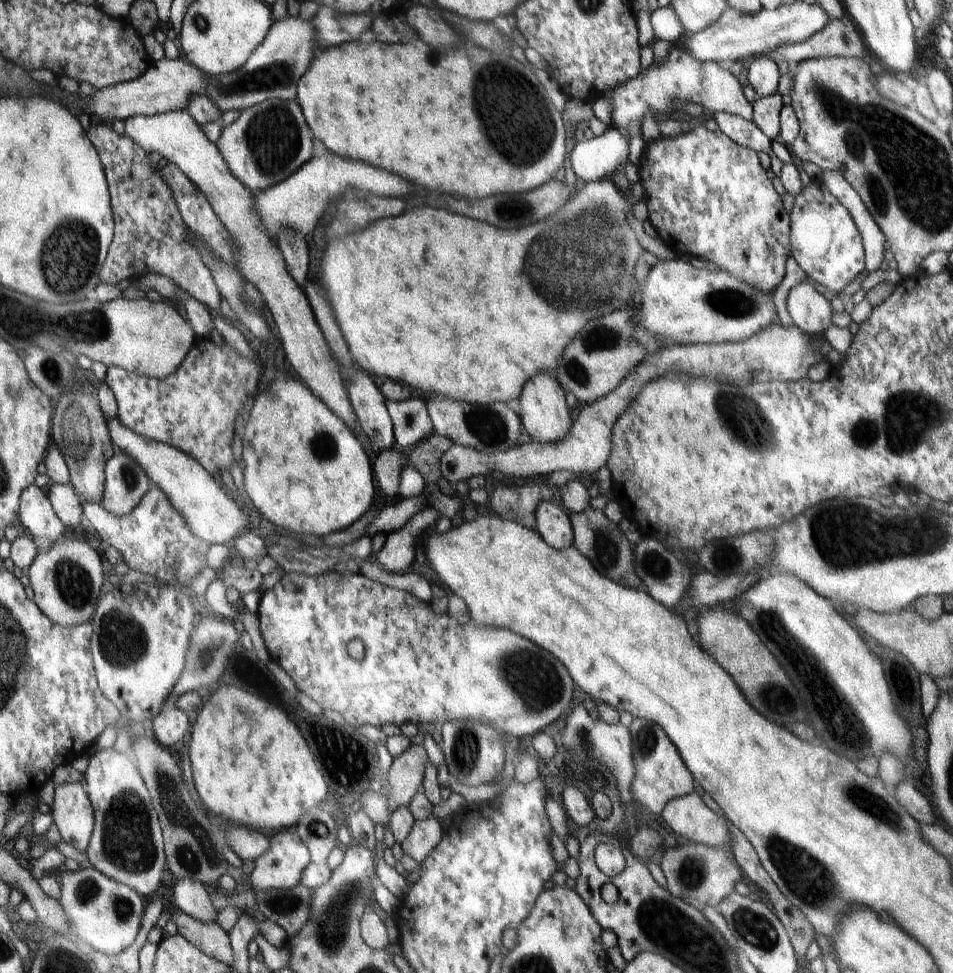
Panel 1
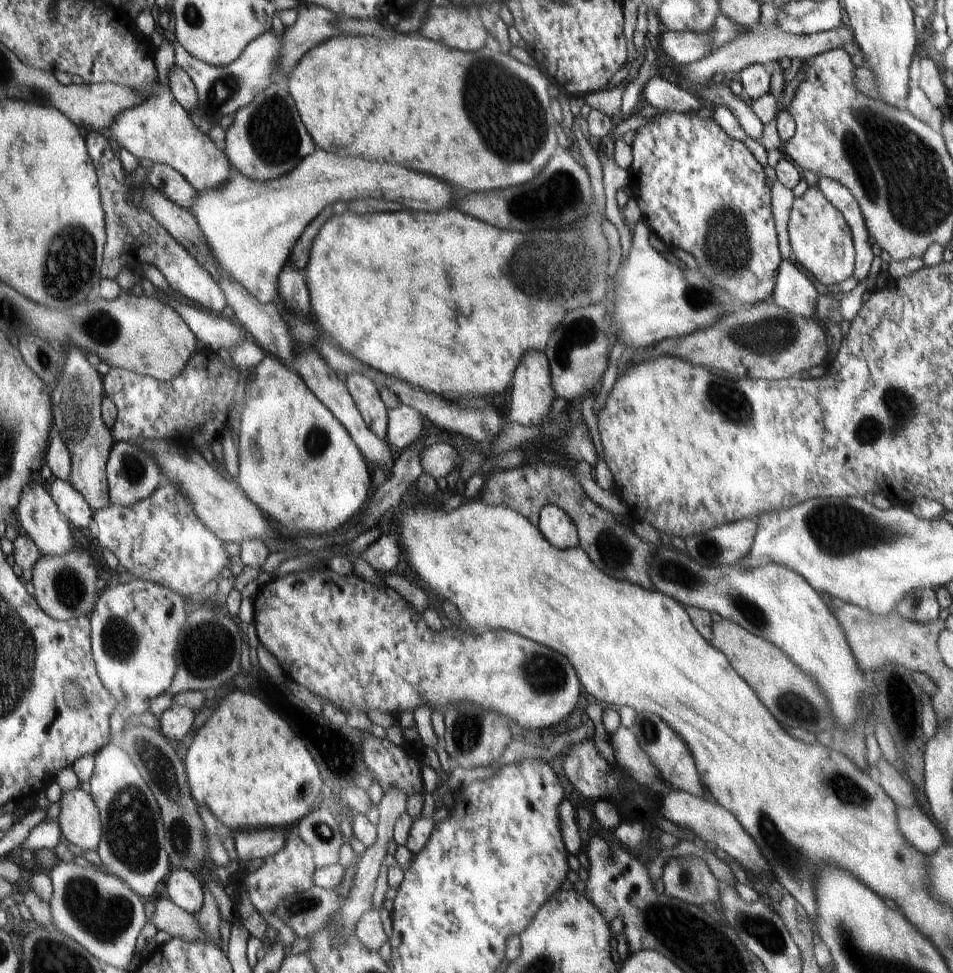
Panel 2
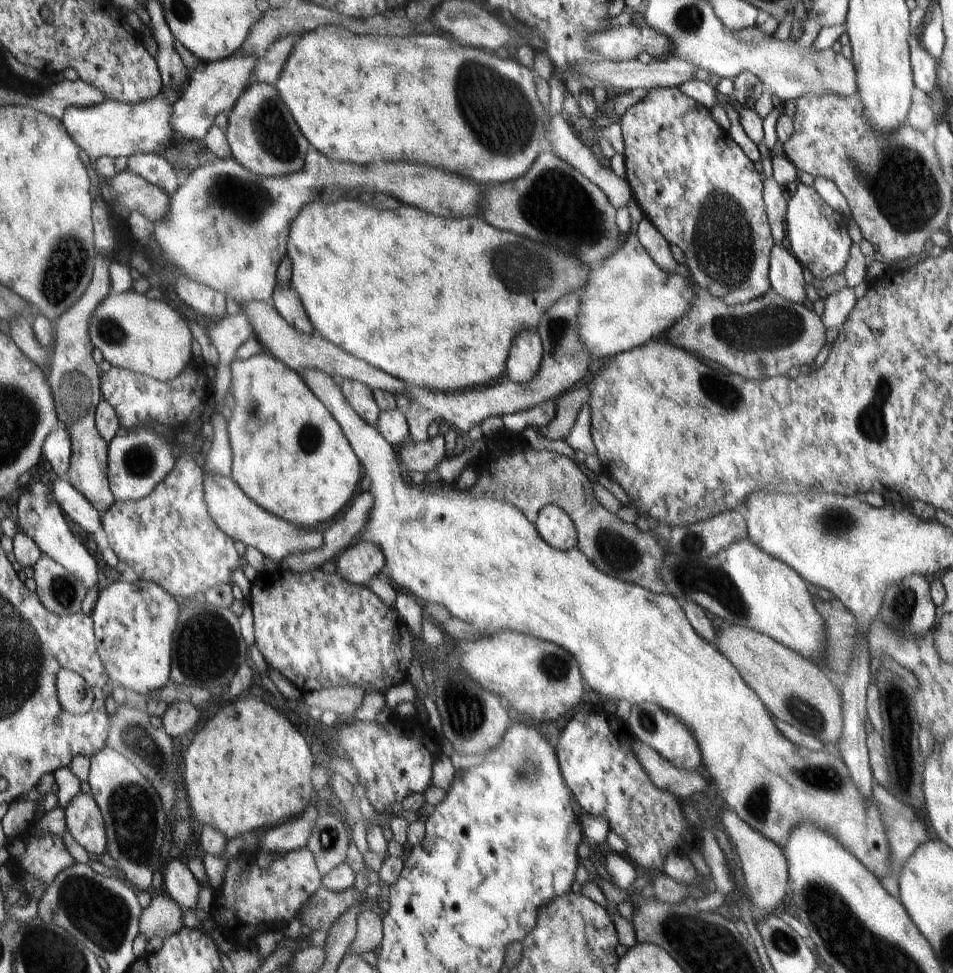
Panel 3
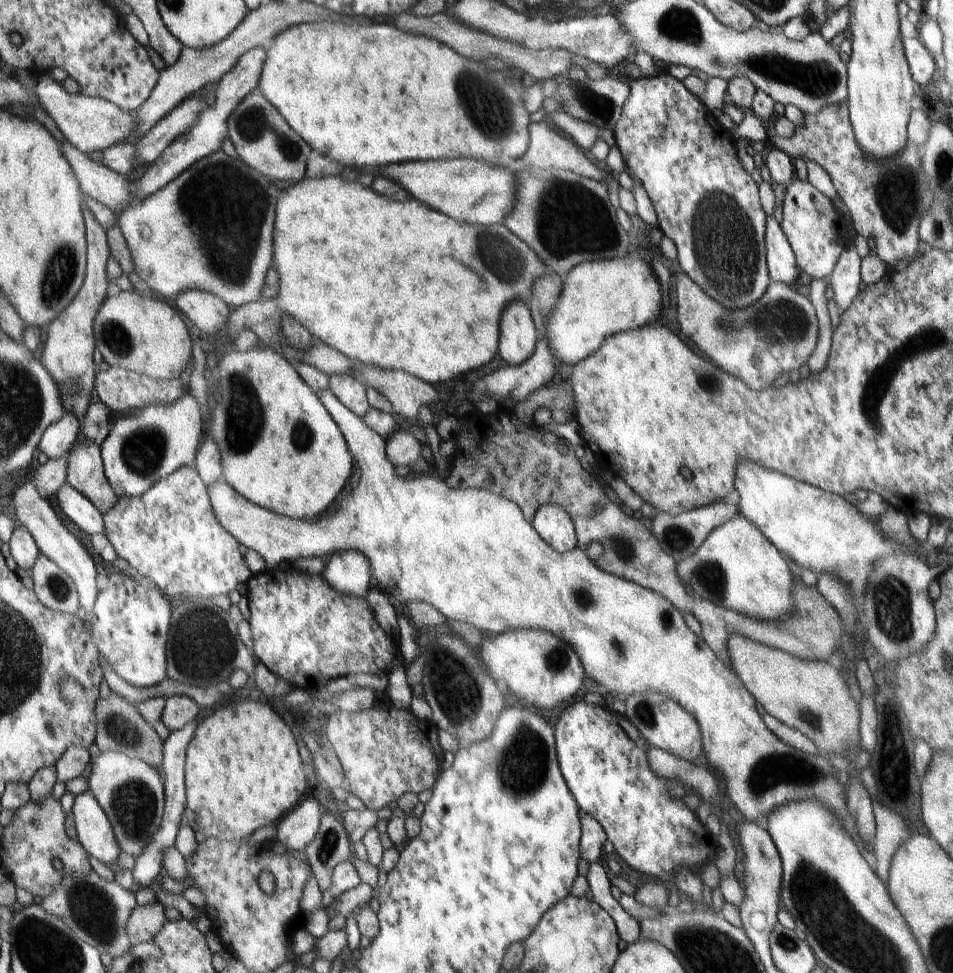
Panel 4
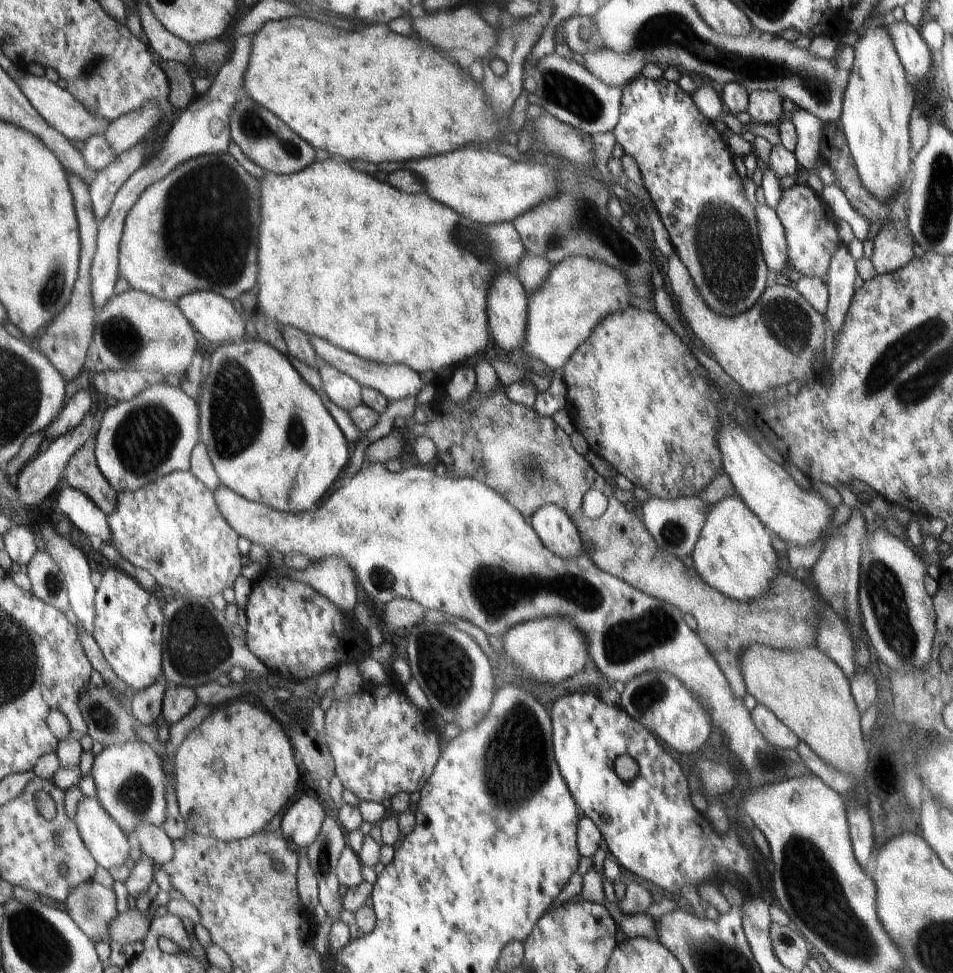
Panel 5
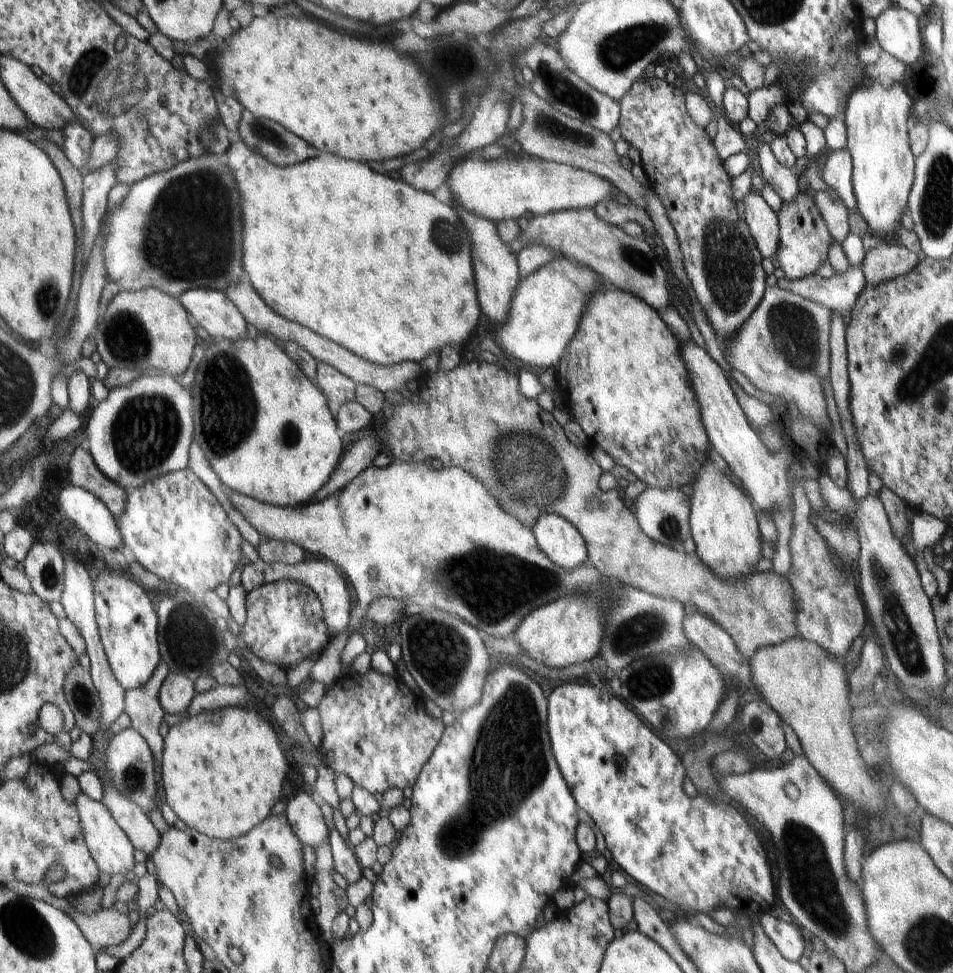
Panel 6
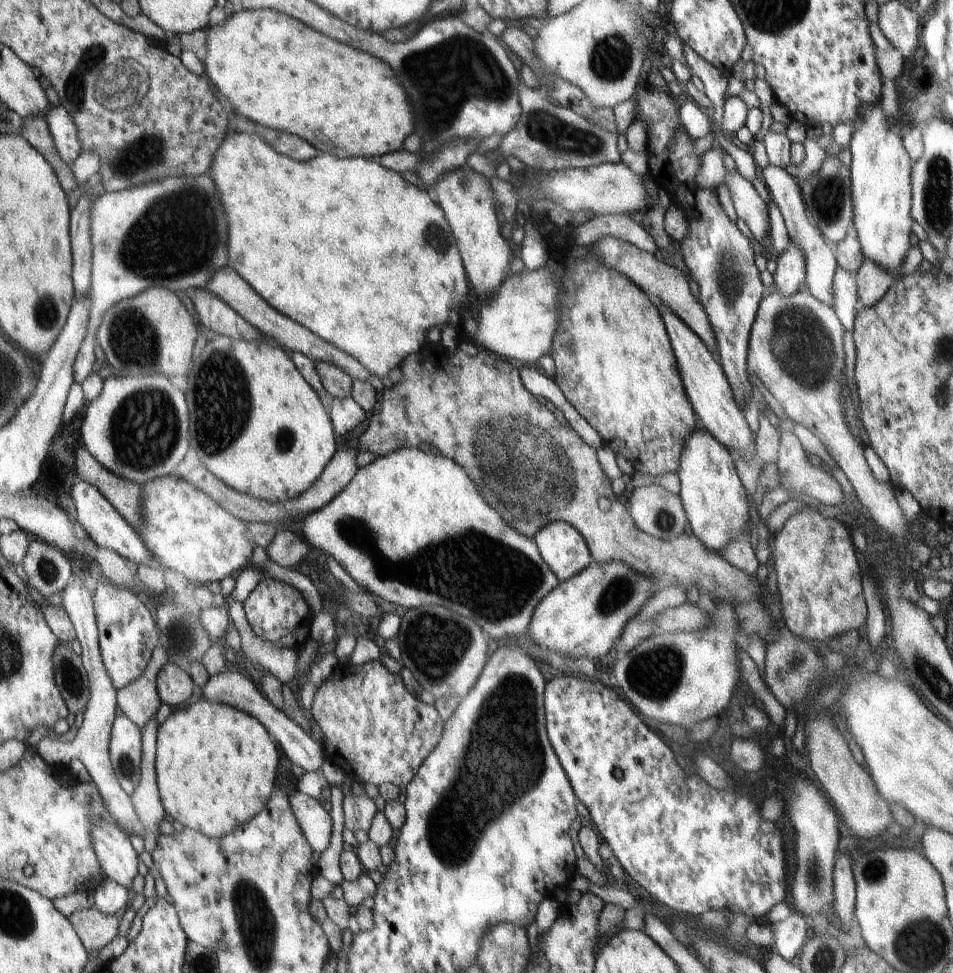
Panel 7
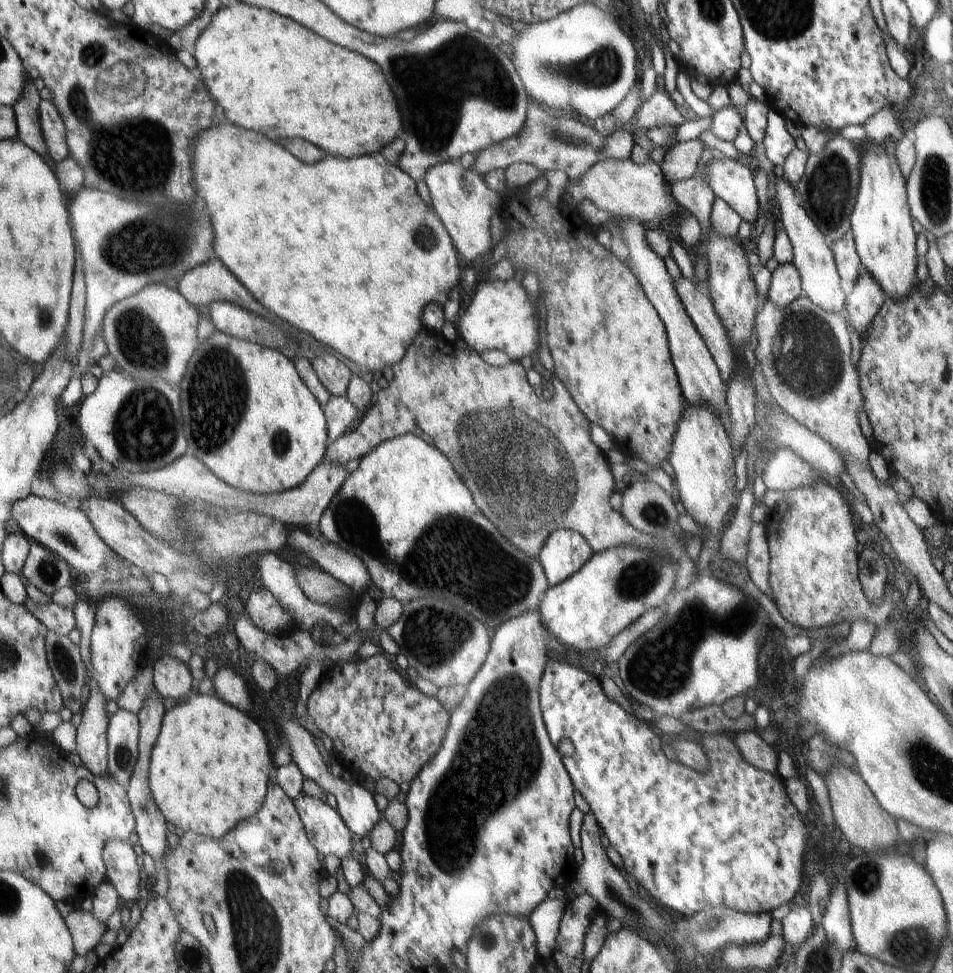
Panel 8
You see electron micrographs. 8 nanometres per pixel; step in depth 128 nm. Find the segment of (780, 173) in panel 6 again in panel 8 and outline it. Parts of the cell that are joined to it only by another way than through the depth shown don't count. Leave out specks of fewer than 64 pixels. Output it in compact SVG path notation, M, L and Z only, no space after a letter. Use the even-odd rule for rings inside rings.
M777 178L777 218L780 226L790 240L793 249L793 266L801 277L802 289L805 296L816 306L832 312L842 314L845 308L846 298L841 288L841 279L838 275L831 248L826 245L825 237L813 224L813 221L805 214L805 211L796 204L794 189L785 184L783 178Z

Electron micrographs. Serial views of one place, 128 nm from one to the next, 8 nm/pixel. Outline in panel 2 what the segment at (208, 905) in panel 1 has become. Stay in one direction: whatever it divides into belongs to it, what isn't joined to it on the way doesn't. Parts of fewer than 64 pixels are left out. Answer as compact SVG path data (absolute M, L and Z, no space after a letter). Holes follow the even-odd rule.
M172 868L170 874L164 880L170 900L176 906L190 914L200 912L204 905L200 875L188 872L186 869Z

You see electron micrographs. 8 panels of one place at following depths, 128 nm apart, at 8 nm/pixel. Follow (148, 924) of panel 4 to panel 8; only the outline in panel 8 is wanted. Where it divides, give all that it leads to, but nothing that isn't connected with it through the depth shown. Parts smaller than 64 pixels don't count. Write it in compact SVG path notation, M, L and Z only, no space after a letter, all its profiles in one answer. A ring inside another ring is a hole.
M78 907L63 920L72 936L74 953L78 956L85 956L90 950L95 950L106 930L106 925L97 922L91 912L80 911Z

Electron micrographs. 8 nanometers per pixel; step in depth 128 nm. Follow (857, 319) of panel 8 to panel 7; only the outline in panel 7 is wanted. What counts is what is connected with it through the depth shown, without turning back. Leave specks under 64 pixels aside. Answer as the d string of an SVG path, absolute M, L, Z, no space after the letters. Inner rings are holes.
M868 258L862 262L855 276L858 284L858 298L863 306L874 306L876 302L880 302L899 278L897 274L882 270Z

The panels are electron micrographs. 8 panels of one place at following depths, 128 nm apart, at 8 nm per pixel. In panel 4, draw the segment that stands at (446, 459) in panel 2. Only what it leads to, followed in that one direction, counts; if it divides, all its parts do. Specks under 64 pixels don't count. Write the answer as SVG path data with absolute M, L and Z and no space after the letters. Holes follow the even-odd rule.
M396 430L385 440L385 456L394 466L413 466L421 456L420 442L406 430Z

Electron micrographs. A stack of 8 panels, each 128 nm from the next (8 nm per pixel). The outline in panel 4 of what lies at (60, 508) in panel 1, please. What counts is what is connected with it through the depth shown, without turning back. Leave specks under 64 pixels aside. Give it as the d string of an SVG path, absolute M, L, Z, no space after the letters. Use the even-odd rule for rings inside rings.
M67 482L61 486L55 497L62 512L86 534L104 534L103 515Z

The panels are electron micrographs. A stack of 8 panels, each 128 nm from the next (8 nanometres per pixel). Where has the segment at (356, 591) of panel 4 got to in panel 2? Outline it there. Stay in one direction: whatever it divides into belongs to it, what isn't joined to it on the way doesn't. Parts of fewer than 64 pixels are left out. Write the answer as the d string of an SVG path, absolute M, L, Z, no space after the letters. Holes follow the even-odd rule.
M385 531L364 552L352 556L353 559L358 557L368 562L377 574L392 573L400 562L400 548L396 544L396 536Z

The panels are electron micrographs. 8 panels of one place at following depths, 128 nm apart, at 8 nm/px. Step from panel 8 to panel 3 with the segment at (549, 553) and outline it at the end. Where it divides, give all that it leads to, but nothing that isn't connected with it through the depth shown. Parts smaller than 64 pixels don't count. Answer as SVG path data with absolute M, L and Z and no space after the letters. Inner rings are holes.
M554 504L544 506L533 525L542 540L556 550L567 551L577 547L574 523L559 506Z

